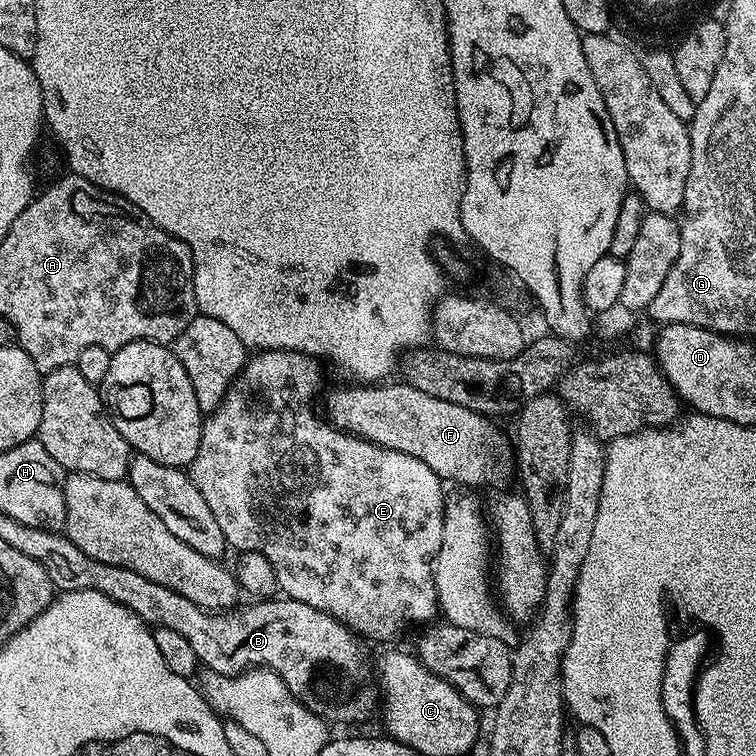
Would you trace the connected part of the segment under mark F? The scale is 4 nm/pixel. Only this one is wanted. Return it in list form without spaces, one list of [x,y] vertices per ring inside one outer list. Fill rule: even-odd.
[[[384,382],[379,386],[352,386],[356,388],[336,388],[324,400],[324,412],[329,424],[348,432],[352,436],[360,436],[390,450],[398,450],[402,454],[410,454],[414,458],[424,460],[434,474],[440,476],[441,481],[457,480],[460,484],[486,484],[493,476],[500,480],[507,474],[504,460],[496,456],[496,448],[504,440],[500,432],[491,424],[493,422],[487,415],[472,412],[462,406],[452,405],[442,401],[425,391],[416,390],[414,386],[398,382]]]

